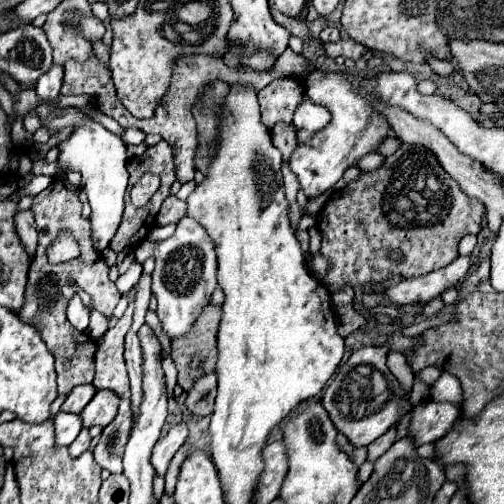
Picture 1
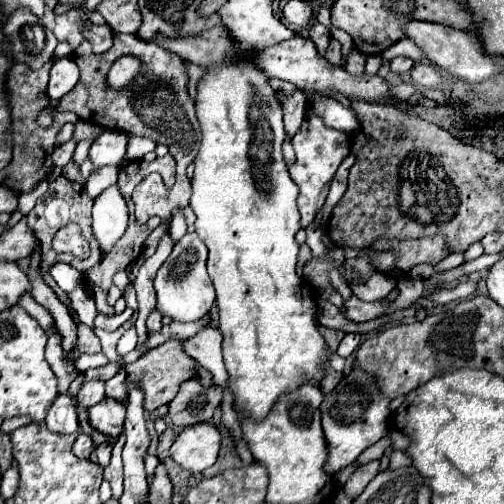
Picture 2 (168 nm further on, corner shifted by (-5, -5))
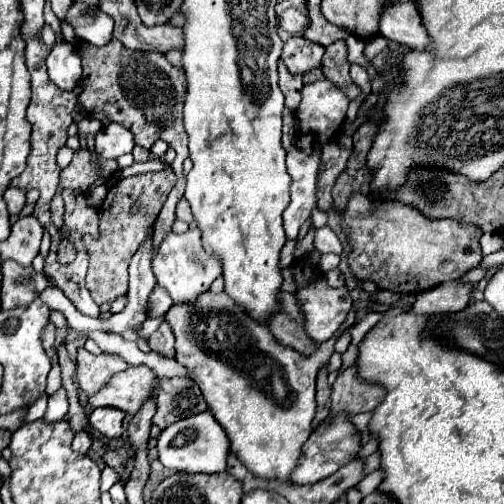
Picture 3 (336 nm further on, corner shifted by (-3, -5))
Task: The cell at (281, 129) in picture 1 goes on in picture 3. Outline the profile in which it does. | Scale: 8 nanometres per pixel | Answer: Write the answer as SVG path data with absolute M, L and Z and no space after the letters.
M278 61L278 75L280 75L280 89L286 97L286 107L298 109L300 91L302 91L302 75L292 75L282 61Z

